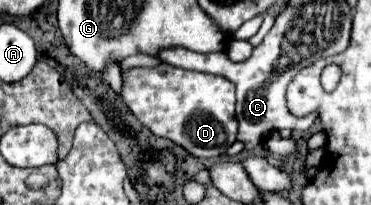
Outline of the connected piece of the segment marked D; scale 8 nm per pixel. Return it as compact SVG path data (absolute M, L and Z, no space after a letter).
M159 64L155 68L135 68L123 74L121 98L129 106L129 110L139 118L139 122L147 126L155 136L173 140L197 158L223 156L227 148L237 140L239 122L235 120L235 84L231 84L223 76L173 68L169 64Z

